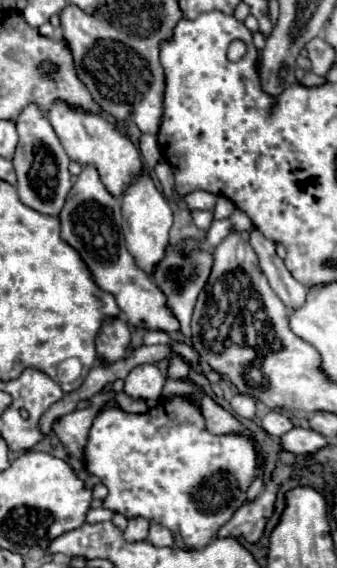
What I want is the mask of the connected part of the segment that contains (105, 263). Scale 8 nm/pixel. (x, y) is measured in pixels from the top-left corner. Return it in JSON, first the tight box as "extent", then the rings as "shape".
{"extent":[60,165,180,333],"shape":[[[86,165],[78,175],[76,191],[72,187],[64,209],[60,211],[60,223],[62,223],[62,239],[82,255],[98,287],[116,297],[120,311],[132,325],[142,329],[162,329],[166,333],[178,331],[180,325],[166,309],[164,305],[166,299],[162,291],[136,265],[136,261],[128,253],[122,233],[120,201],[108,193],[94,165]]]}

